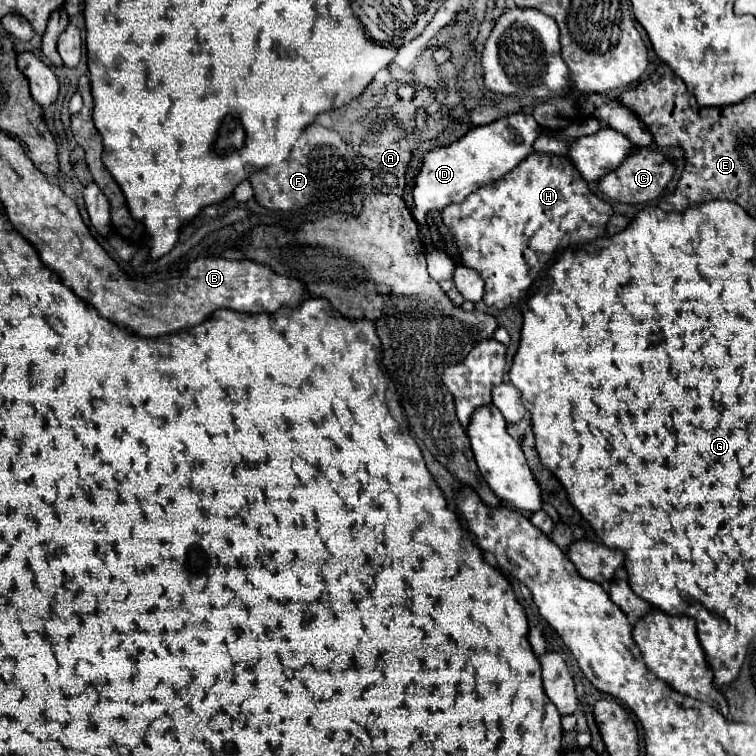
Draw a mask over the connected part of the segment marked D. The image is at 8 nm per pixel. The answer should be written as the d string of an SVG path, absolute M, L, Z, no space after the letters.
M510 114L502 120L494 120L484 126L472 128L466 136L456 140L450 146L434 148L426 154L420 174L416 178L414 194L414 218L416 222L426 222L426 212L442 210L448 204L462 202L468 194L476 192L482 186L488 186L508 174L518 166L528 154L534 152L532 144L542 132L540 124L532 116Z

